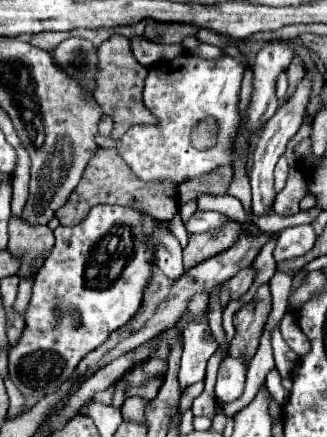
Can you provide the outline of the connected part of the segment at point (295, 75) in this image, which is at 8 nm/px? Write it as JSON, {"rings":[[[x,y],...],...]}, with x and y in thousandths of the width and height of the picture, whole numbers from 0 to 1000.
{"rings":[[[899,133],[893,146],[881,151],[881,183],[887,183],[887,197],[881,197],[881,215],[875,215],[875,224],[887,224],[887,220],[899,215],[911,188],[924,183],[924,174],[930,174],[930,165],[924,165],[924,146],[917,146],[911,133]]]}

